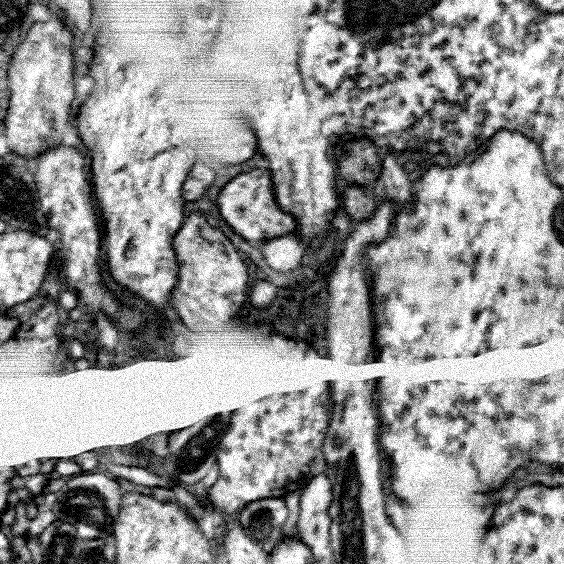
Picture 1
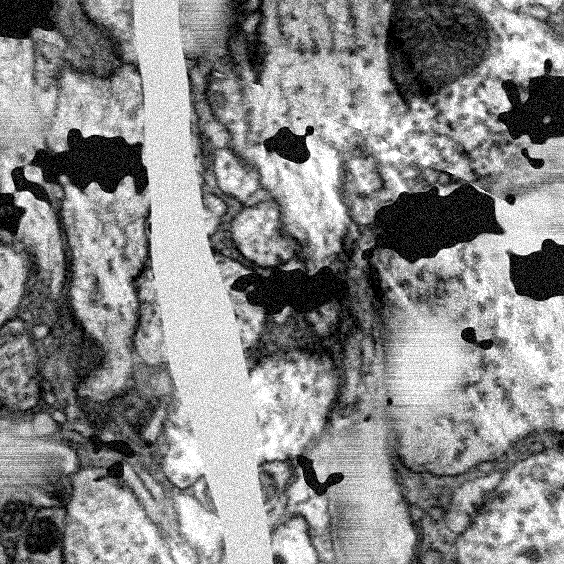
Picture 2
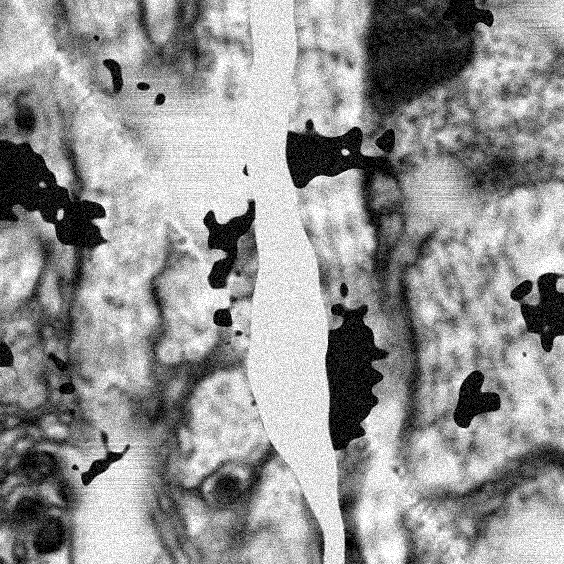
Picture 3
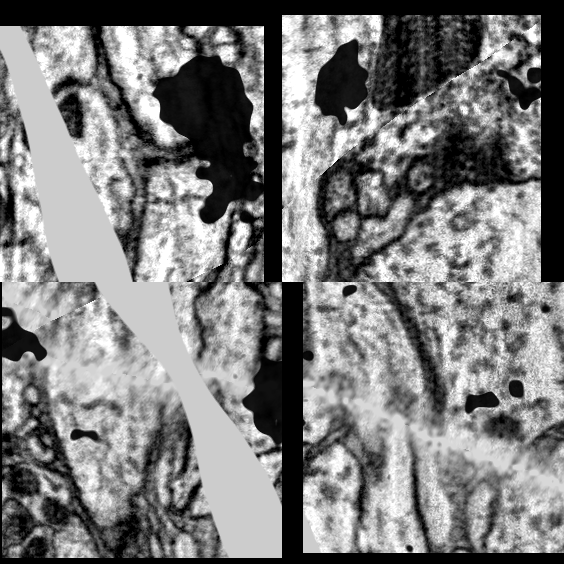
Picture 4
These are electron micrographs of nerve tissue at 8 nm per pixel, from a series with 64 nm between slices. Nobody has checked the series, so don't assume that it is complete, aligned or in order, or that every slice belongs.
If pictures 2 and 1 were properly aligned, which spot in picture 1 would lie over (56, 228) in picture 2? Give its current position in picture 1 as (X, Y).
(86, 206)

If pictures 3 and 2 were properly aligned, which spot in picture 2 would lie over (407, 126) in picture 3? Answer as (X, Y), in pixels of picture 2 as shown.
(424, 125)

